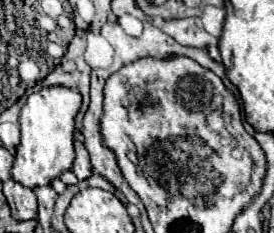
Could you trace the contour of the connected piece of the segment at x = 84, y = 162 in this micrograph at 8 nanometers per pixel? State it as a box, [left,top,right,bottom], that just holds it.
[73,140,93,182]

